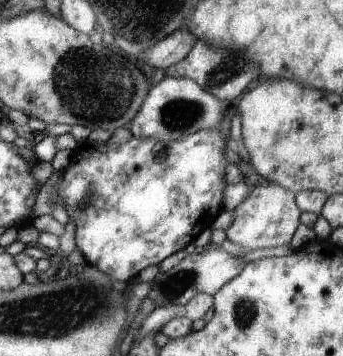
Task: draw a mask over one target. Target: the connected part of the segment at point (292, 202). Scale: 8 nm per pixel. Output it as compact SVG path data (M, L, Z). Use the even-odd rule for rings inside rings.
M259 183L249 195L234 208L233 221L226 229L226 238L246 250L273 248L290 244L295 230L302 223L302 210L296 202L297 194L279 183Z

